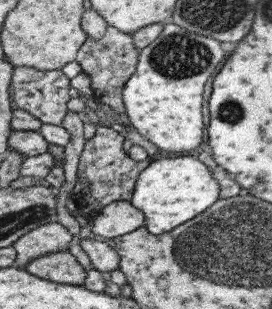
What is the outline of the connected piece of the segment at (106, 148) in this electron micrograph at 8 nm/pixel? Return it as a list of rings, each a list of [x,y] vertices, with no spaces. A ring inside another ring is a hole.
[[[107,126],[98,127],[91,139],[85,140],[81,154],[77,176],[86,180],[89,184],[89,192],[79,196],[78,207],[82,215],[97,215],[99,211],[113,201],[129,201],[133,196],[138,175],[151,162],[148,158],[143,161],[135,161],[124,152],[124,139],[118,131]]]

